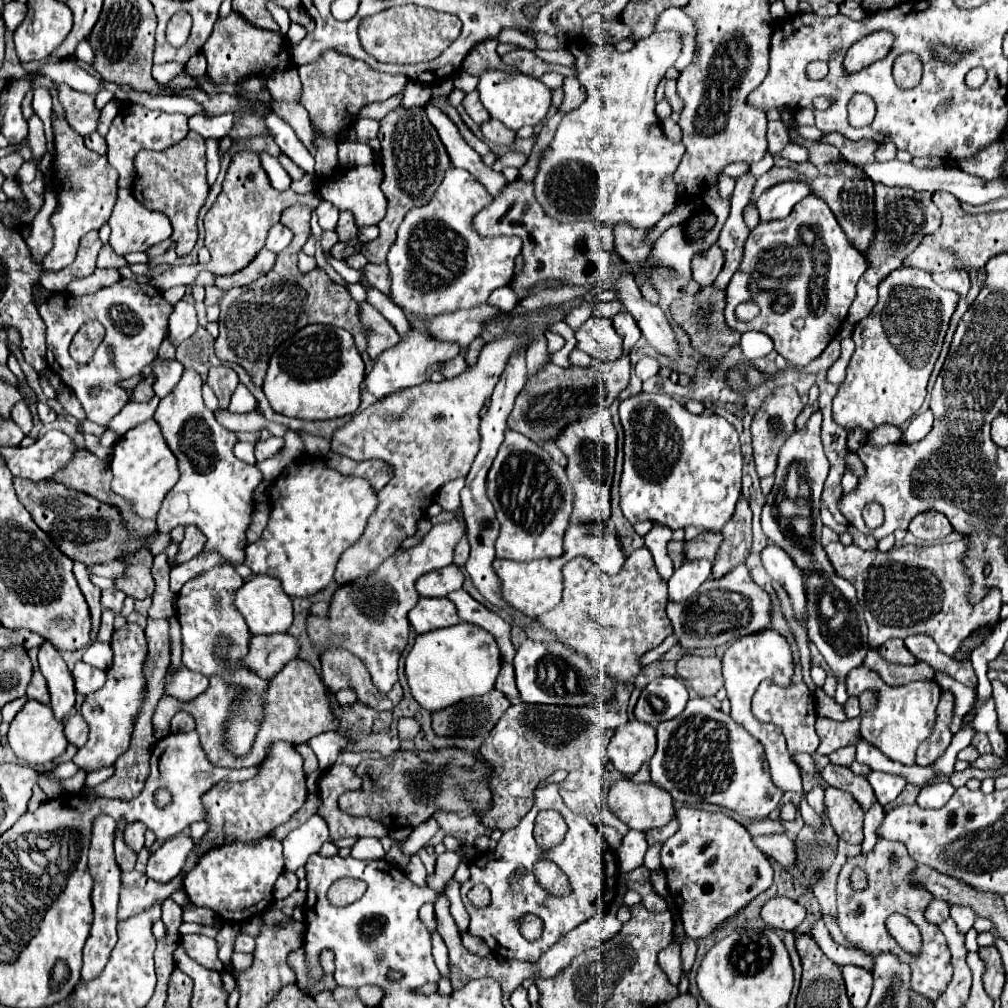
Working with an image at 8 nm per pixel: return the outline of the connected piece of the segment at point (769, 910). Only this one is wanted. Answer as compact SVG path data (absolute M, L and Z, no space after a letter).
M772 897L762 907L760 917L764 919L764 923L768 927L792 931L804 921L806 911L804 911L804 907L800 903L796 903L796 901L788 899L788 897Z

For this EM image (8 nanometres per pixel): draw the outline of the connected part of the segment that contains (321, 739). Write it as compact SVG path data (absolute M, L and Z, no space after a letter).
M326 731L322 735L316 735L308 741L308 745L314 749L316 757L318 759L319 767L322 769L330 768L330 765L334 765L338 753L342 749L346 749L348 745L352 745L354 739L348 737L348 735L342 735L338 731Z

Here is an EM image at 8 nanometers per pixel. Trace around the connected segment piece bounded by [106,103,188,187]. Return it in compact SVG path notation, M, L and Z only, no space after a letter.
M138 103L128 105L126 109L122 109L112 125L110 131L106 135L108 141L108 161L110 165L118 171L120 175L120 185L122 187L130 187L134 181L134 157L138 155L138 151L142 149L156 149L162 151L170 145L180 143L188 133L188 117L180 115L180 113L164 113L164 111L150 110Z

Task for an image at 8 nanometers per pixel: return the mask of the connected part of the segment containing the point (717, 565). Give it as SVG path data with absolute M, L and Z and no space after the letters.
M742 497L736 505L734 517L730 519L730 523L726 523L726 529L722 529L720 533L724 539L720 543L716 561L712 565L712 575L716 579L726 575L734 565L742 563L748 557L748 549L752 541L750 539L752 537L752 511Z

